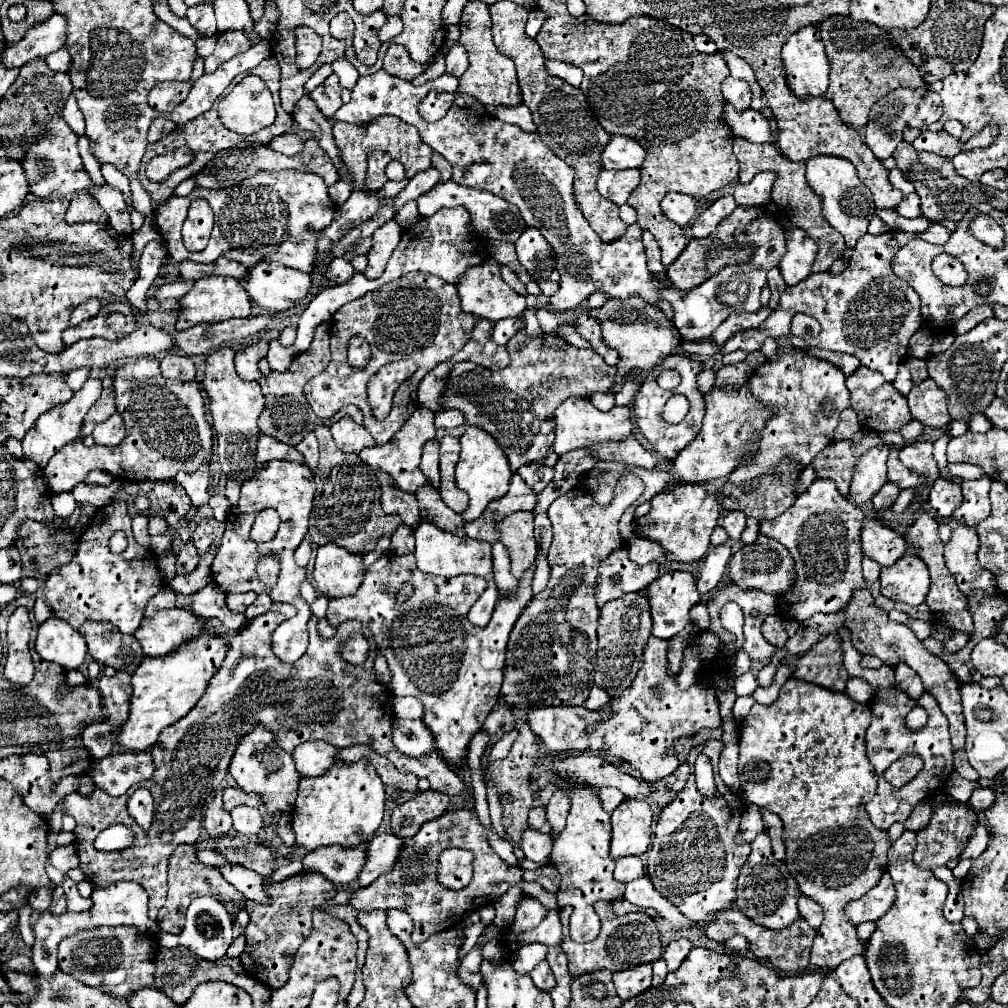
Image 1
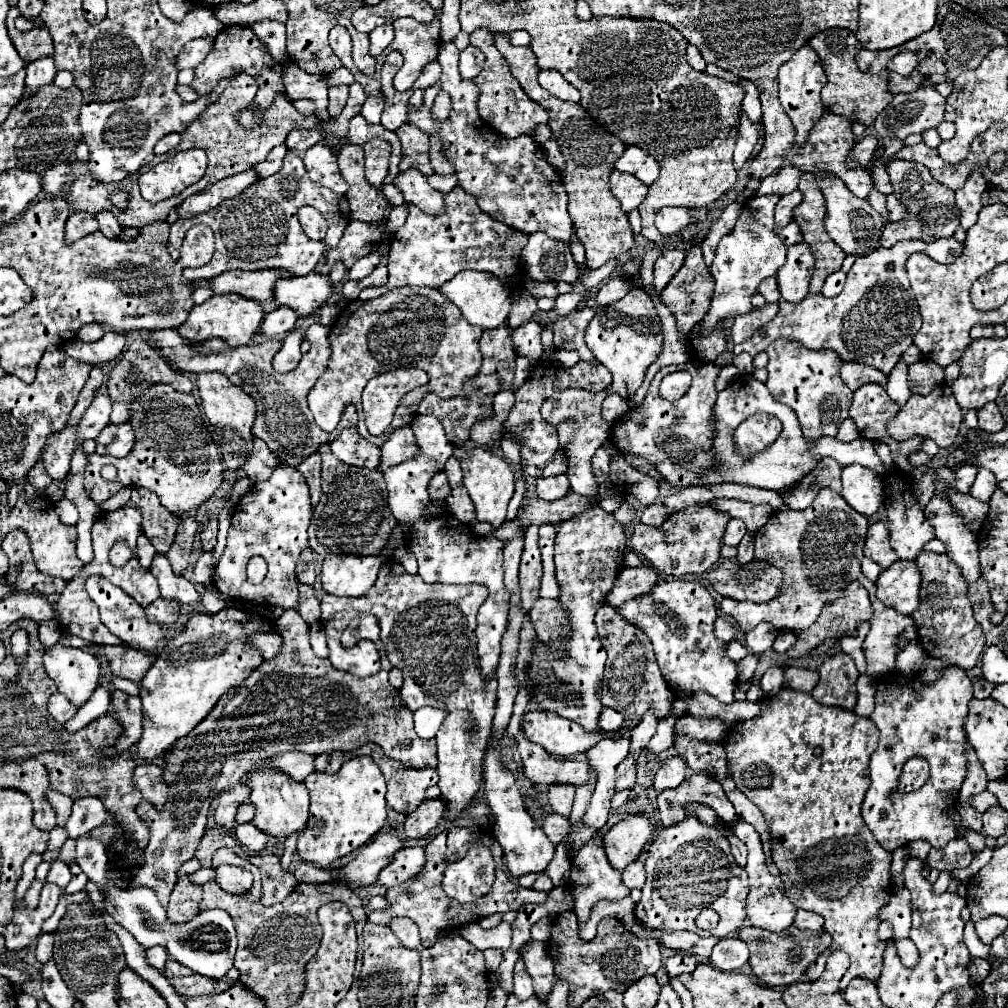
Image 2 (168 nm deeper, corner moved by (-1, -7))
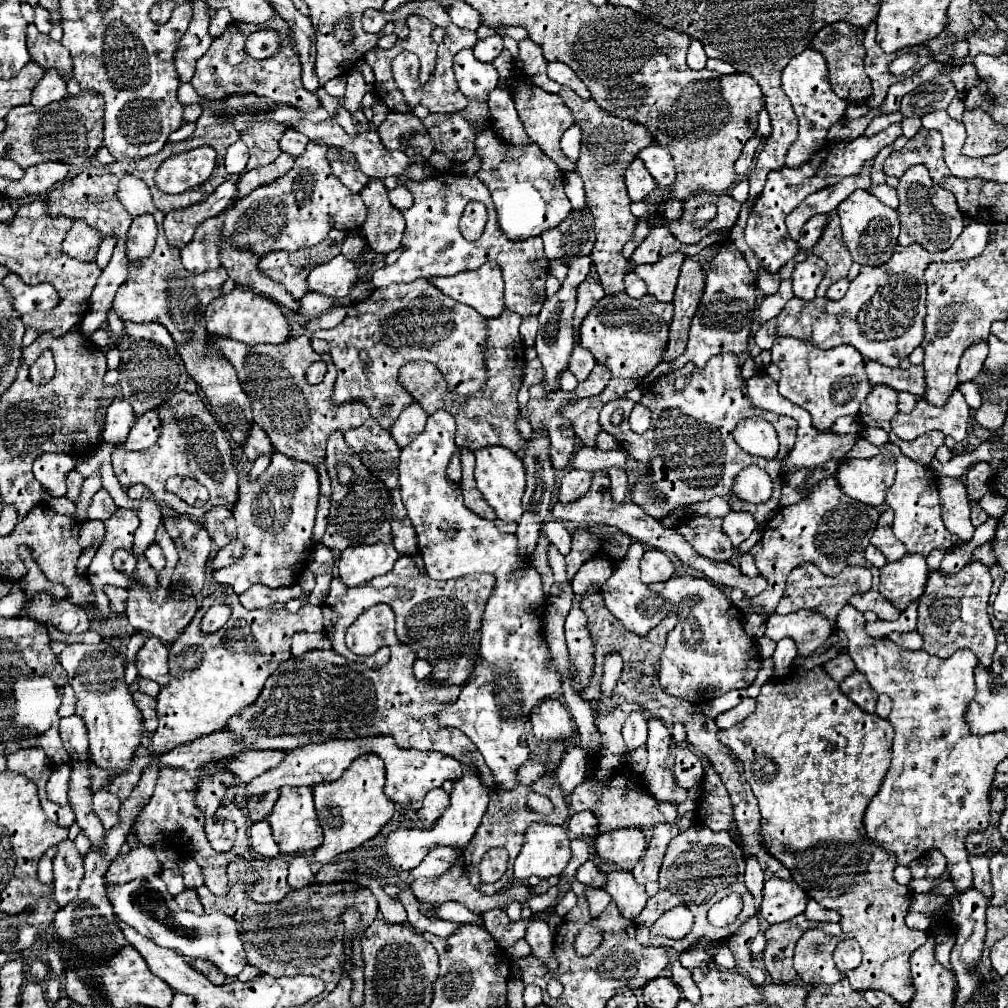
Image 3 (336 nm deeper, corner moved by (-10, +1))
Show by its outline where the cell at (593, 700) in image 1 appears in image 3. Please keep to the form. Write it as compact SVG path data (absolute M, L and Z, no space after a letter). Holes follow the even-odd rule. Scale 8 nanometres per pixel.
M632 711L632 713L626 717L622 735L624 735L624 743L626 743L626 747L628 747L630 751L632 751L632 749L638 749L638 747L642 747L642 745L646 743L648 727L646 727L644 715L642 715L640 711Z

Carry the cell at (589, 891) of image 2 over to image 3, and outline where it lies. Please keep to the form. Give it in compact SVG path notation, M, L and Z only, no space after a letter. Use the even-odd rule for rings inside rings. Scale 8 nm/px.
M608 871L604 875L606 885L602 889L610 893L612 901L618 905L620 913L626 919L636 919L648 899L644 887L634 881L634 875L630 871Z

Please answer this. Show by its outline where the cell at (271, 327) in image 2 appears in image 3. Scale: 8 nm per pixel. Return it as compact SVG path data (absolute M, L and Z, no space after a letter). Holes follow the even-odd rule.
M306 293L300 299L300 303L302 303L302 311L298 311L298 315L306 317L306 319L318 317L318 315L322 315L326 309L330 309L334 305L332 299L324 297L324 295L318 295L318 293Z

